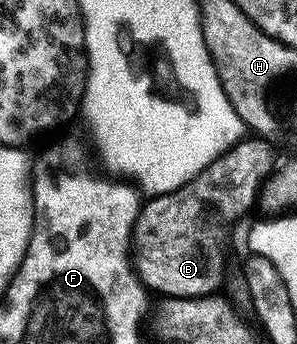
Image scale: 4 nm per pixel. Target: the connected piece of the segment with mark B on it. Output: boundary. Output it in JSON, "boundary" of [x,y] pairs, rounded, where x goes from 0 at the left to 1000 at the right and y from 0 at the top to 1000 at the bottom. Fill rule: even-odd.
{"boundary":[[[875,404],[838,407],[852,410],[805,410],[747,456],[707,468],[697,488],[653,500],[616,547],[505,570],[478,593],[461,645],[448,651],[448,712],[455,779],[492,840],[519,855],[545,852],[539,860],[556,869],[697,863],[741,843],[731,837],[758,805],[758,756],[771,747],[771,686],[785,677],[785,651],[818,640],[848,613],[865,558],[886,549],[879,512],[923,488],[919,456],[906,448],[909,424]]]}

